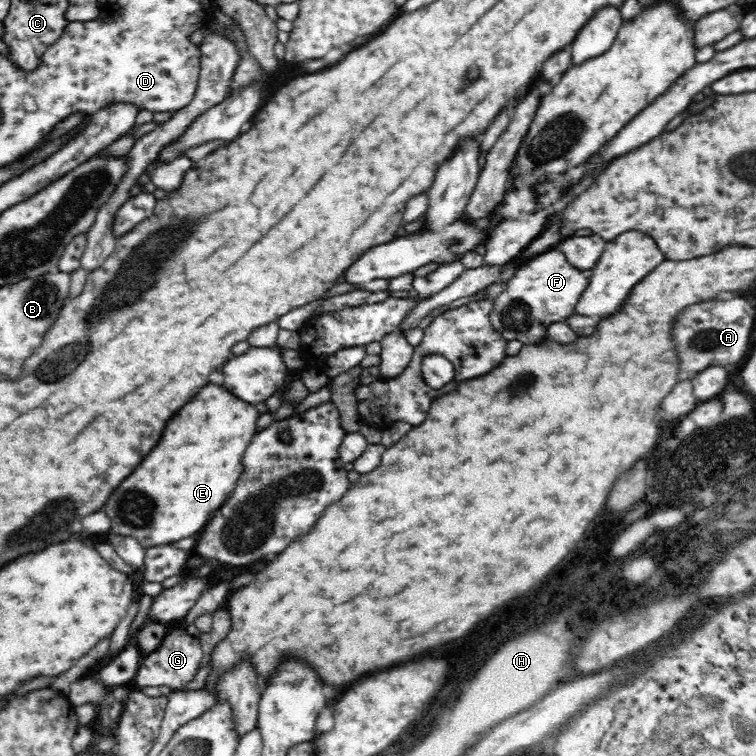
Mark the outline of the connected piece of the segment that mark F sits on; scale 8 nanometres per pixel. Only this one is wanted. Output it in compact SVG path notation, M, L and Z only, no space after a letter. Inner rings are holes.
M550 248L519 265L514 276L506 282L506 290L492 299L495 306L490 312L490 321L492 321L494 329L502 333L506 342L520 340L524 345L536 344L547 336L550 324L564 321L575 313L586 286L588 286L588 273L572 266L559 248Z

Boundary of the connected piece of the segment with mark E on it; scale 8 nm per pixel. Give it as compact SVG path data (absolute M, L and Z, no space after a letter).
M224 385L204 386L192 402L188 402L166 426L162 442L146 456L146 460L114 490L114 496L106 502L104 510L112 520L112 532L122 536L134 536L146 549L157 545L168 545L183 538L196 538L207 523L228 500L238 482L244 465L242 456L256 432L256 424L261 416L255 405L243 401L228 391Z

